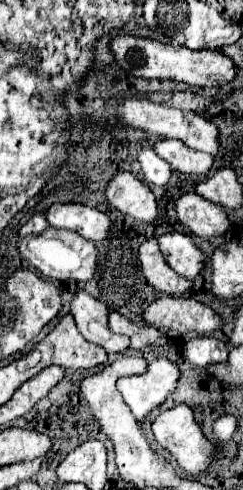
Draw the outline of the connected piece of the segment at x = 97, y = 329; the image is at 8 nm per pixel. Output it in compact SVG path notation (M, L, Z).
M76 291L70 313L76 319L76 327L82 337L106 349L106 353L122 353L128 349L130 339L126 335L116 335L108 327L108 307L90 297L86 291Z

